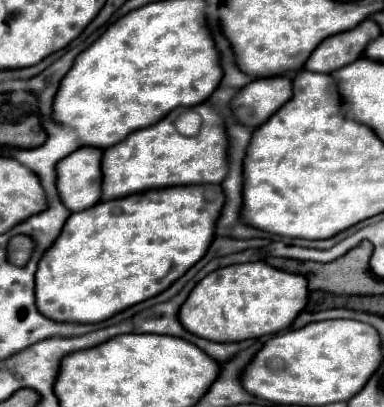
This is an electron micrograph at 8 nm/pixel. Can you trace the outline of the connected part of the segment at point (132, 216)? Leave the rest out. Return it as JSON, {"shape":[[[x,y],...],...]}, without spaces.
{"shape":[[[186,185],[174,189],[148,189],[146,193],[100,201],[90,209],[72,213],[56,245],[44,253],[36,271],[36,305],[40,313],[54,321],[98,323],[162,293],[206,255],[224,201],[226,195],[222,185]]]}

